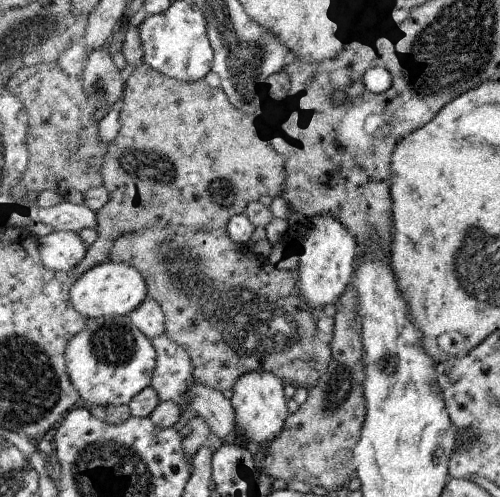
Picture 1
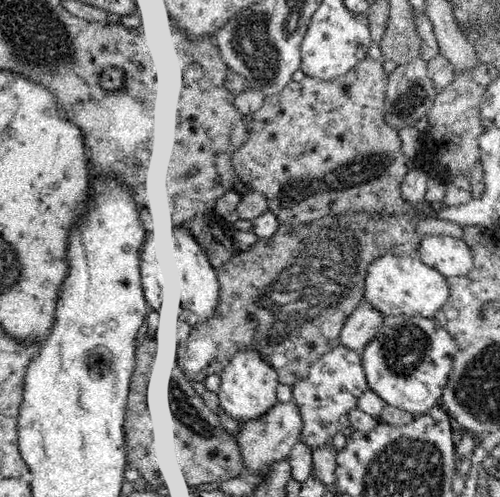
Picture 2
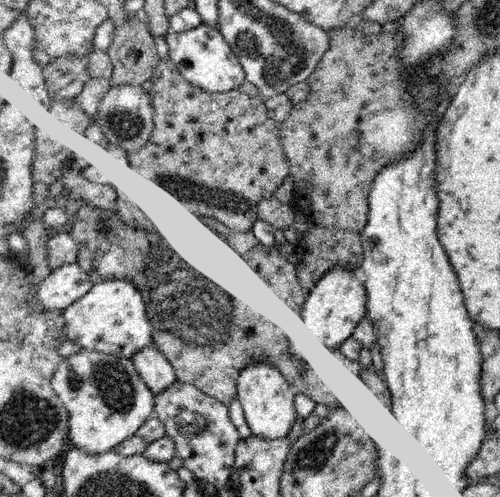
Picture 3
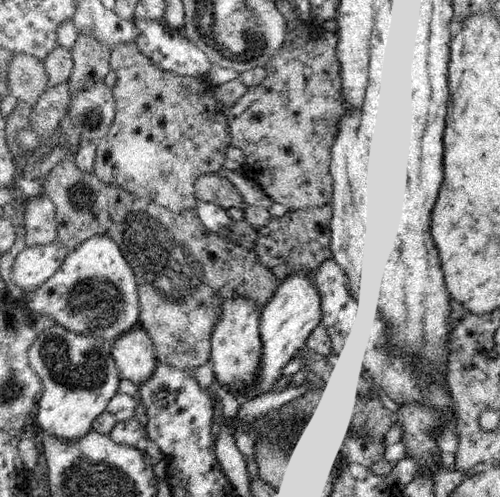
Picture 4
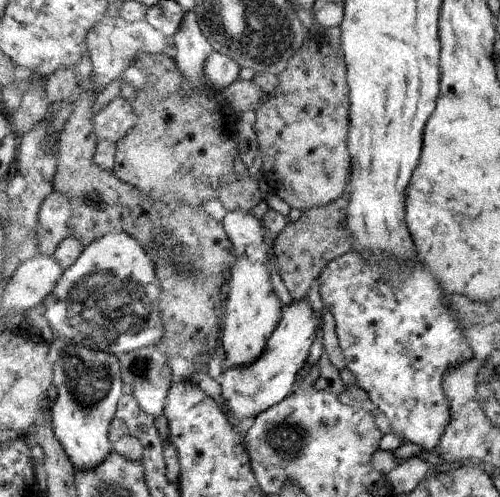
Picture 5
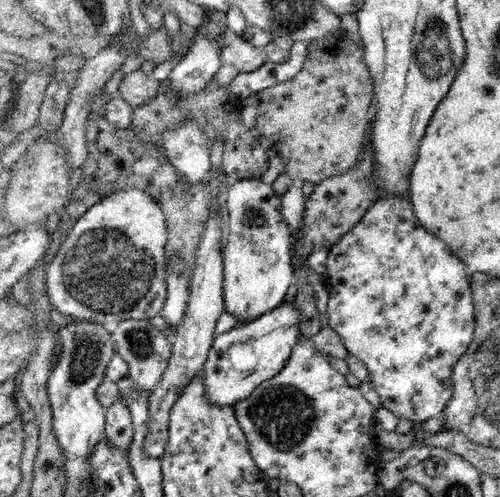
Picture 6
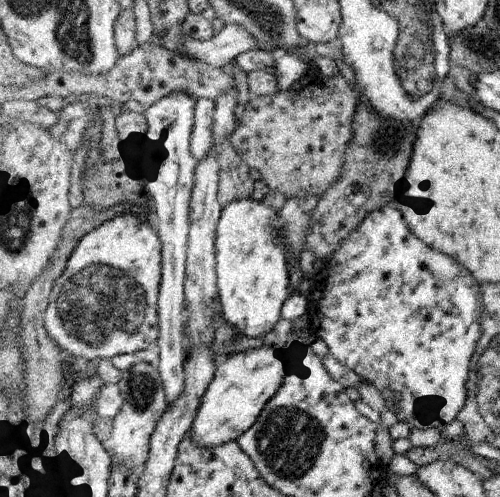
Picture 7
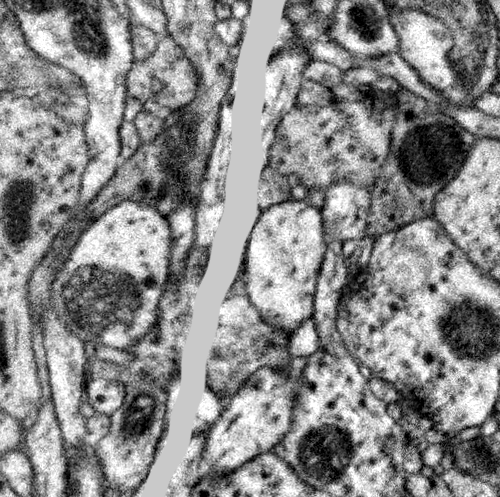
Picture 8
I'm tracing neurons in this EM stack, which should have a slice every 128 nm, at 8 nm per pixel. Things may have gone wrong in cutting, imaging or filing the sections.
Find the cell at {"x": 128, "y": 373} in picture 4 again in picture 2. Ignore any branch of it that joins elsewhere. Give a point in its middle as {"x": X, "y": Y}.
{"x": 359, "y": 326}

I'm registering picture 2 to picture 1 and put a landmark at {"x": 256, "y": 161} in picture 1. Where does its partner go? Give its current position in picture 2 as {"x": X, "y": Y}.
{"x": 252, "y": 160}

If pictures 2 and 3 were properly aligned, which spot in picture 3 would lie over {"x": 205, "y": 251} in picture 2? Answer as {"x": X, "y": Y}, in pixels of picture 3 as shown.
{"x": 321, "y": 265}

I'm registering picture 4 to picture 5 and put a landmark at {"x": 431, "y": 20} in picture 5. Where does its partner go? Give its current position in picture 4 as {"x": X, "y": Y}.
{"x": 443, "y": 23}

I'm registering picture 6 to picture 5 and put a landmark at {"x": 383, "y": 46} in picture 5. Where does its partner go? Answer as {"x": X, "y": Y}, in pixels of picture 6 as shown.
{"x": 402, "y": 28}

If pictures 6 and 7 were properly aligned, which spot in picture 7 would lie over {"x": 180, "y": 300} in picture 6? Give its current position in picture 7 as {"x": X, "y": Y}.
{"x": 179, "y": 332}

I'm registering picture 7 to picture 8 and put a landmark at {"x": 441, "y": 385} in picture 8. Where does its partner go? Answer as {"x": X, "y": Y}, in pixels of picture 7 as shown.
{"x": 412, "y": 374}

